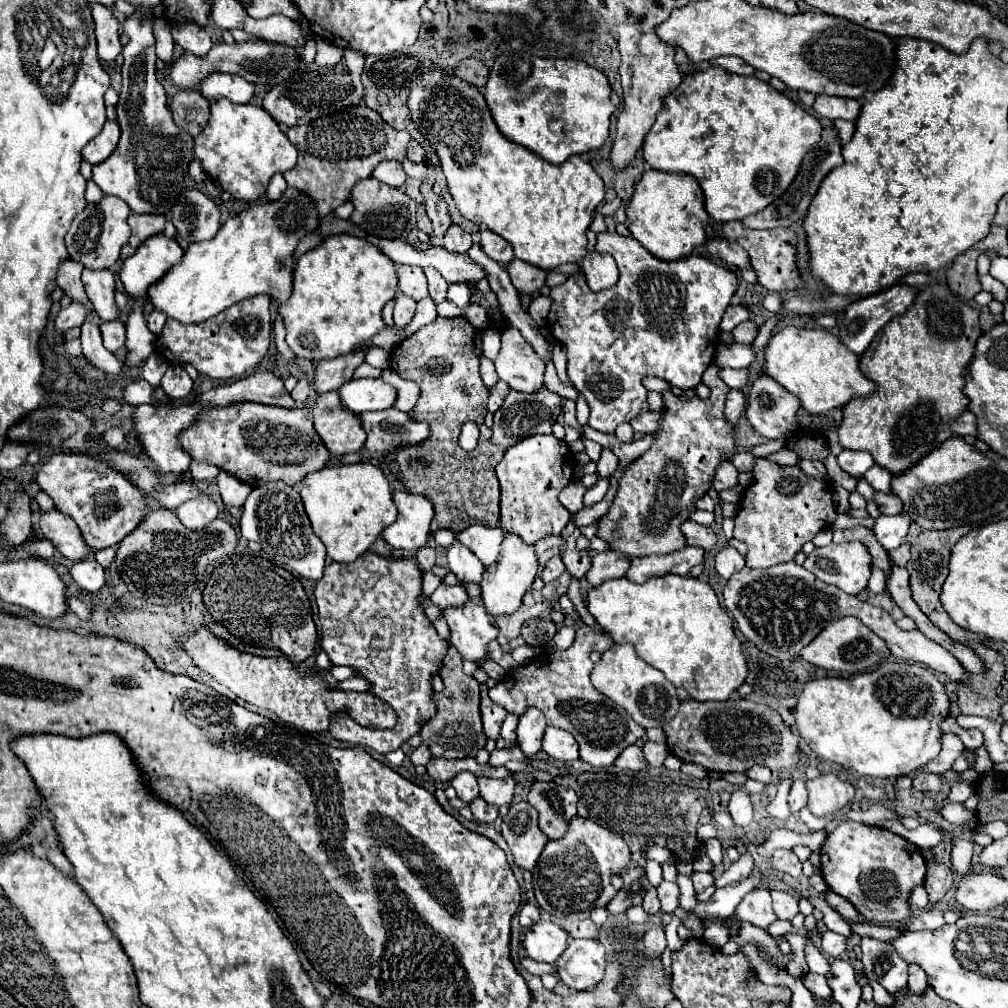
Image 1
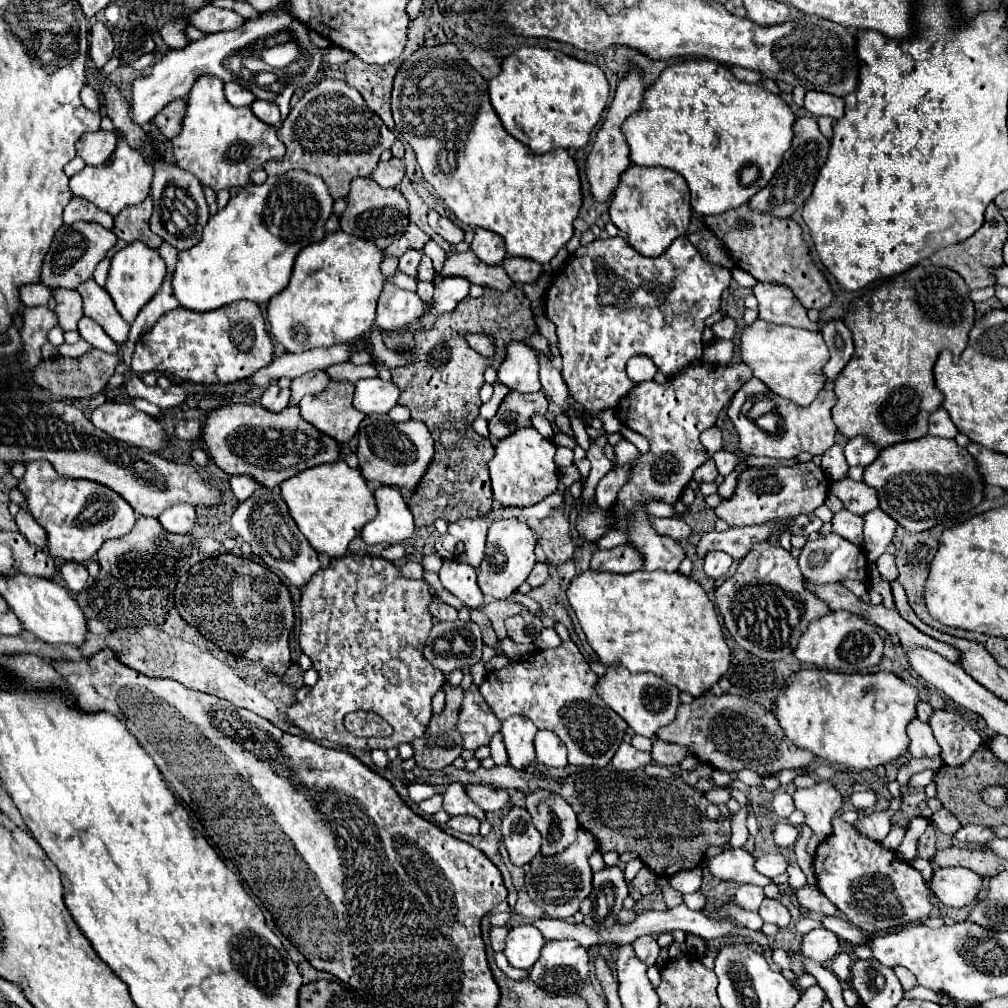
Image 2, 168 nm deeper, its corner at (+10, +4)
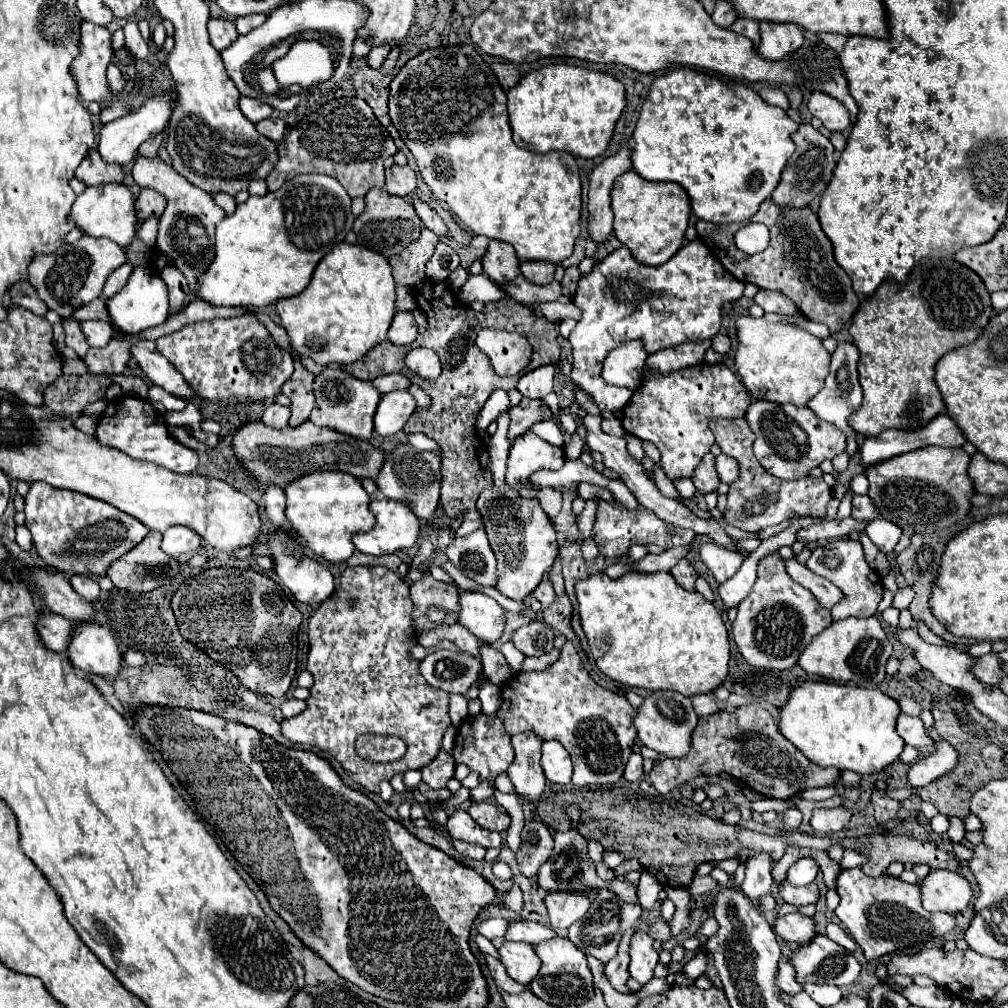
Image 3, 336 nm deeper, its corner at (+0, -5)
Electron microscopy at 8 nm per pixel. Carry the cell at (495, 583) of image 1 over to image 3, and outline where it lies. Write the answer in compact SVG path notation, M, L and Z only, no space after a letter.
M504 413L498 419L498 431L488 443L488 453L492 457L492 469L494 469L494 489L480 493L478 511L484 519L488 539L492 543L492 551L498 559L496 589L508 599L522 601L538 587L542 575L552 567L558 551L558 541L556 541L556 531L550 519L546 517L546 513L542 511L538 499L524 497L520 491L504 483L506 457L510 451L510 441L506 439L506 431L508 431L508 413Z

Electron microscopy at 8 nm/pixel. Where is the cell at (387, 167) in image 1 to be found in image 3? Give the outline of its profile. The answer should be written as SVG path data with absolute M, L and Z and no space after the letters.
M404 165L404 167L390 167L386 169L386 191L390 195L398 195L404 197L408 193L412 193L416 189L416 173Z

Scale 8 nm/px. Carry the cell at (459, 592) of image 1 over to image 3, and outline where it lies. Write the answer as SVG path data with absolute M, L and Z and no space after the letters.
M460 623L437 625L434 629L422 633L418 637L418 643L422 647L428 647L428 645L436 645L436 641L440 641L440 639L450 639L460 651L468 651L472 655L480 655L478 653L478 645L480 643L476 643L476 637L466 627L460 627Z

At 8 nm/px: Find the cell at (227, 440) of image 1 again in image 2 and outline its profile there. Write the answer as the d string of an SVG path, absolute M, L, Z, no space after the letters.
M226 404L212 410L204 426L204 442L214 462L230 476L244 474L266 488L276 488L298 472L340 458L340 442L320 432L300 416L298 406L270 414L260 404Z

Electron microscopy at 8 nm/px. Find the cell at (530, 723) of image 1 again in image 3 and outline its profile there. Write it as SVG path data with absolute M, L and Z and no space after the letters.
M530 731L512 737L516 757L508 767L508 777L514 783L514 791L526 801L536 801L546 787L544 769L540 767L540 745L542 741Z

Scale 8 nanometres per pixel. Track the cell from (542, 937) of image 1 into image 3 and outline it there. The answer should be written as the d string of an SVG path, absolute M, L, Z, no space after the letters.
M506 941L500 949L500 961L506 967L506 973L522 983L528 985L540 971L540 959L536 959L536 949L530 943L518 943L518 941Z

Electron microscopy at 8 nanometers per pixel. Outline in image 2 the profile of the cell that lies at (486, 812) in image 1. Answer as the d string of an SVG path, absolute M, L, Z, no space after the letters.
M450 818L446 824L452 830L464 832L464 834L478 834L478 828L480 828L480 822L476 818Z

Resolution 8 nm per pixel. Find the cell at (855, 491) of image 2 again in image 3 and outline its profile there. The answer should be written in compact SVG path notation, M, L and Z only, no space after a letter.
M854 495L852 517L856 517L858 521L872 521L878 517L878 511L876 511L876 507L872 507L868 495Z

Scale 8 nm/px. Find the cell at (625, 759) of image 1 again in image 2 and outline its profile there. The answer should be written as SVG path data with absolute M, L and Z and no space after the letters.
M626 742L620 744L618 752L616 752L614 758L612 758L612 764L614 764L614 768L618 768L618 770L636 770L636 768L646 766L646 764L650 764L650 762L652 762L652 760L650 760L650 754L638 752L632 744L626 744Z

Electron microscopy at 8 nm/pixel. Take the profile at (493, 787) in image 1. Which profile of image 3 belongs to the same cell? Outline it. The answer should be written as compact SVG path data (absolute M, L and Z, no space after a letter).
M472 803L468 807L468 813L472 815L472 819L476 823L480 823L482 827L486 829L492 829L492 831L506 831L510 827L510 815L500 809L496 803Z

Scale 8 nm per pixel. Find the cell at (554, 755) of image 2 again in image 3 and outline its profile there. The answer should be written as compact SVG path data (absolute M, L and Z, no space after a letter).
M556 741L542 743L542 769L546 779L558 785L572 783L572 759Z

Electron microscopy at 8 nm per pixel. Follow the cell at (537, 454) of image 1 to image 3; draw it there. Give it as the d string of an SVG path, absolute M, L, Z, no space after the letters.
M524 433L520 439L516 439L510 447L508 455L508 471L506 471L506 483L514 489L524 489L524 493L534 495L538 487L532 487L528 483L530 475L548 469L556 471L564 465L566 457L560 447L554 447L540 439L534 433Z

